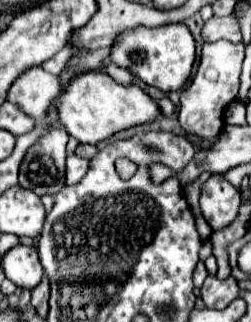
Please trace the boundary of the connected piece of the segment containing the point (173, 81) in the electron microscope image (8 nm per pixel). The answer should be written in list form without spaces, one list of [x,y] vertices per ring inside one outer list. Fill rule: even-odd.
[[[168,23],[168,25],[160,25],[160,27],[138,25],[134,29],[122,31],[114,39],[114,43],[110,47],[110,59],[118,67],[128,69],[134,77],[142,79],[146,85],[152,85],[164,93],[170,93],[170,91],[178,91],[186,85],[186,81],[192,73],[194,59],[196,59],[194,49],[196,49],[194,37],[184,23]]]

